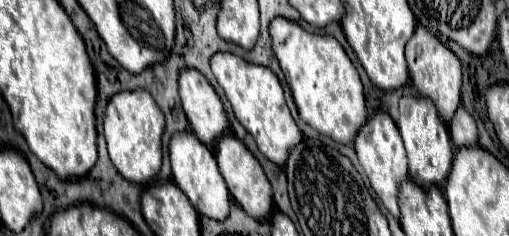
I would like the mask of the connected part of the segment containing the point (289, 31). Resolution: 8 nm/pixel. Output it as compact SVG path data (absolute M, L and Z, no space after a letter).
M274 18L270 24L270 36L274 54L298 106L298 116L320 134L340 144L352 144L354 136L366 122L368 112L360 76L340 42L334 36L310 34L286 18Z

